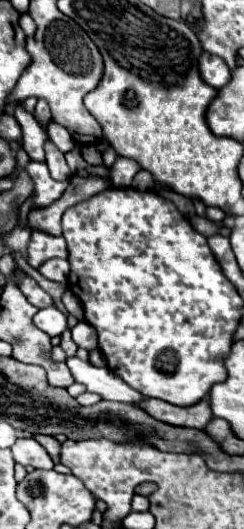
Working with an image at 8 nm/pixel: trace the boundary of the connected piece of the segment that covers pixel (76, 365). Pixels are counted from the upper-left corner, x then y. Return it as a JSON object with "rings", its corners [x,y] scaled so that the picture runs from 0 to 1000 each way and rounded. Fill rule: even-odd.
{"rings":[[[287,675],[279,682],[279,698],[295,701],[303,716],[336,728],[352,728],[361,739],[418,747],[418,754],[443,758],[492,758],[492,762],[574,762],[590,750],[533,735],[533,728],[516,728],[484,709],[467,713],[467,705],[451,705],[451,698],[434,694],[385,694],[361,682],[336,682],[320,675]]]}

